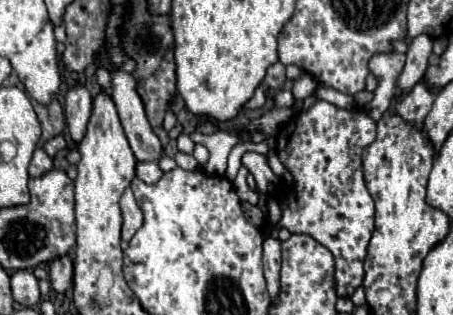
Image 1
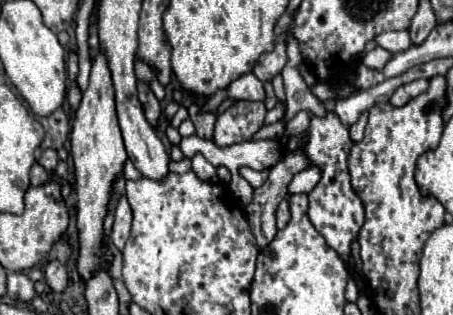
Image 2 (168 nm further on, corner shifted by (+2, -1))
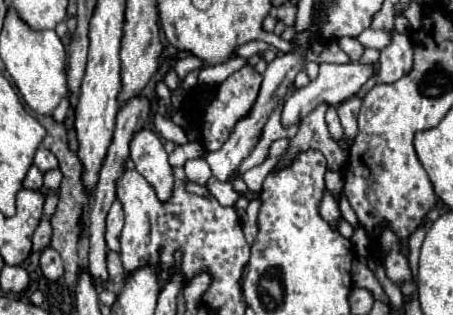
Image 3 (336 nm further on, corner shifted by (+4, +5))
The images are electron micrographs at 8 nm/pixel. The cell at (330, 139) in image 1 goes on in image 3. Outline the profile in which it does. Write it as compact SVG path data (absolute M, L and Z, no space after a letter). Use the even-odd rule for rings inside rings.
M324 192L324 198L322 198L322 204L320 204L320 214L324 220L330 222L332 228L338 226L338 216L340 216L340 208L334 200L334 196L330 192Z

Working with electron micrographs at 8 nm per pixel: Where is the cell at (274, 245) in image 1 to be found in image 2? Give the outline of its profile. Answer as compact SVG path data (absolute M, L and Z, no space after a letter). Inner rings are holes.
M300 150L286 154L270 170L268 180L254 190L254 200L246 206L246 218L250 222L252 234L256 236L260 250L268 248L272 236L276 236L276 208L280 200L288 194L286 188L292 176L304 168L308 168L308 160Z

